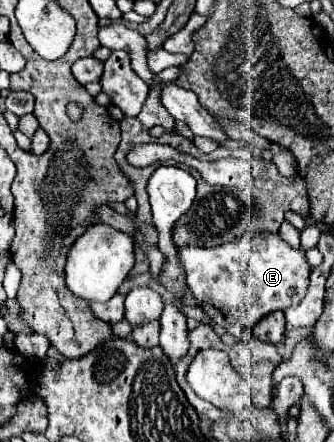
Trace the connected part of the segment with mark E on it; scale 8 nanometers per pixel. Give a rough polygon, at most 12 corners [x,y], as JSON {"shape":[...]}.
{"shape":[[279,233],[179,257],[203,313],[235,339],[299,305],[305,251]]}

